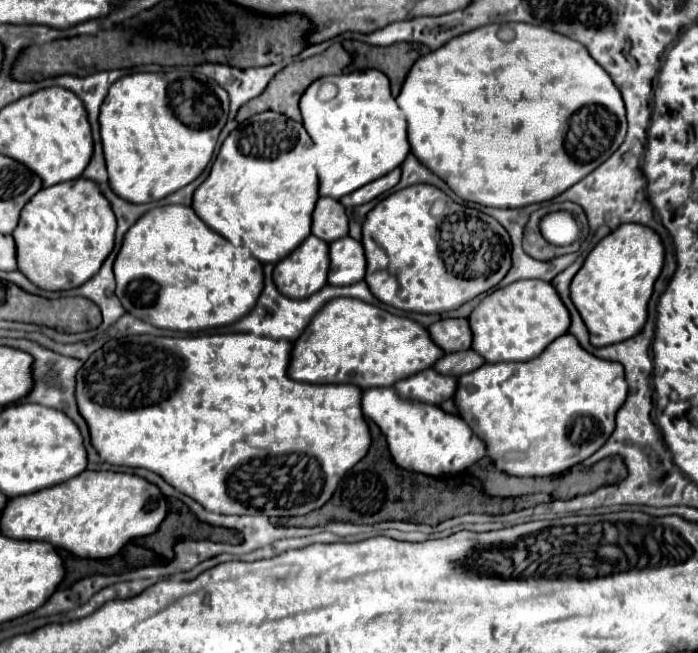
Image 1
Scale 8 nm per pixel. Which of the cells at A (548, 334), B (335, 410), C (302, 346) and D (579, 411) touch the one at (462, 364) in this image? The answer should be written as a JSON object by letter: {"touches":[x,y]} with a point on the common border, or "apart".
{"A":{"touches":[478,353]},"B":"apart","C":{"touches":[437,360]},"D":{"touches":[472,370]}}

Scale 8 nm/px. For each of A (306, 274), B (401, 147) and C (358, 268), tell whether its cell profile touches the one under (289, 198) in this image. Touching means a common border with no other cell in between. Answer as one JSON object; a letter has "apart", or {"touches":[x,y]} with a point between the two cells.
{"A":{"touches":[296,248]},"B":{"touches":[313,168]},"C":"apart"}

